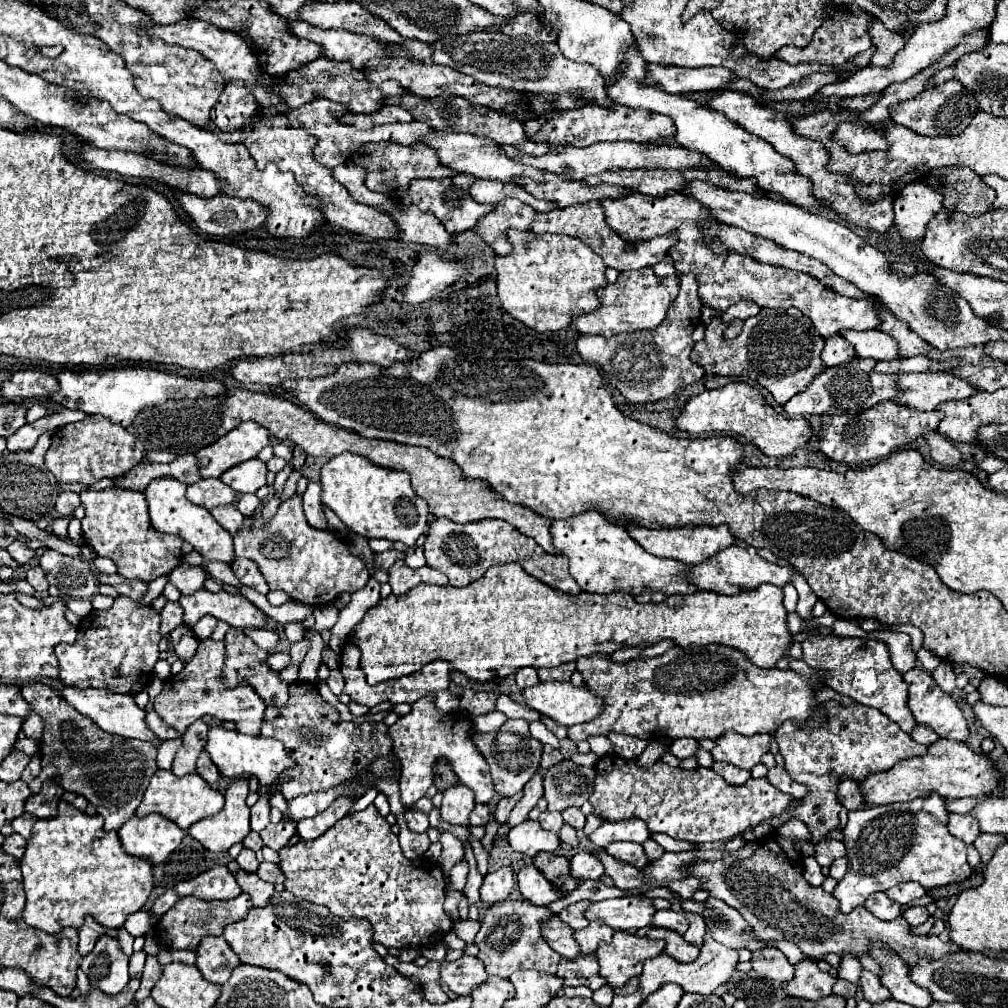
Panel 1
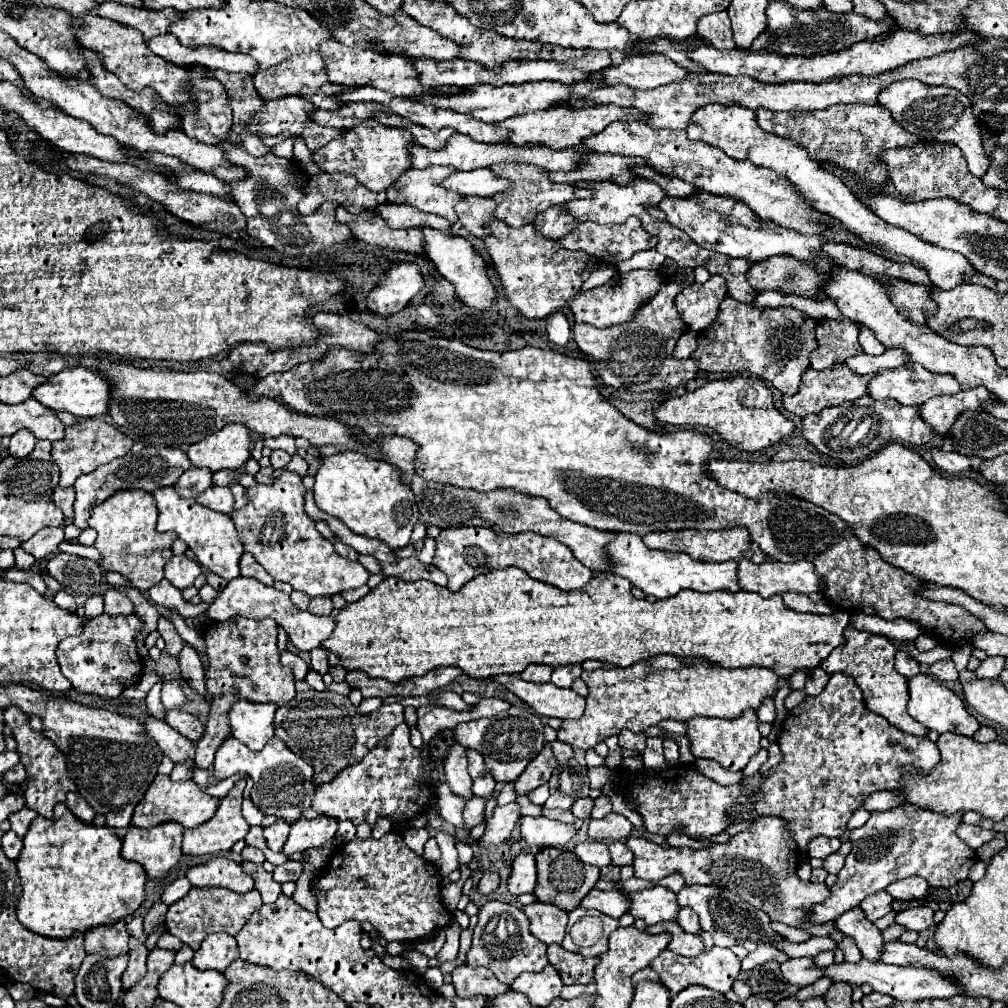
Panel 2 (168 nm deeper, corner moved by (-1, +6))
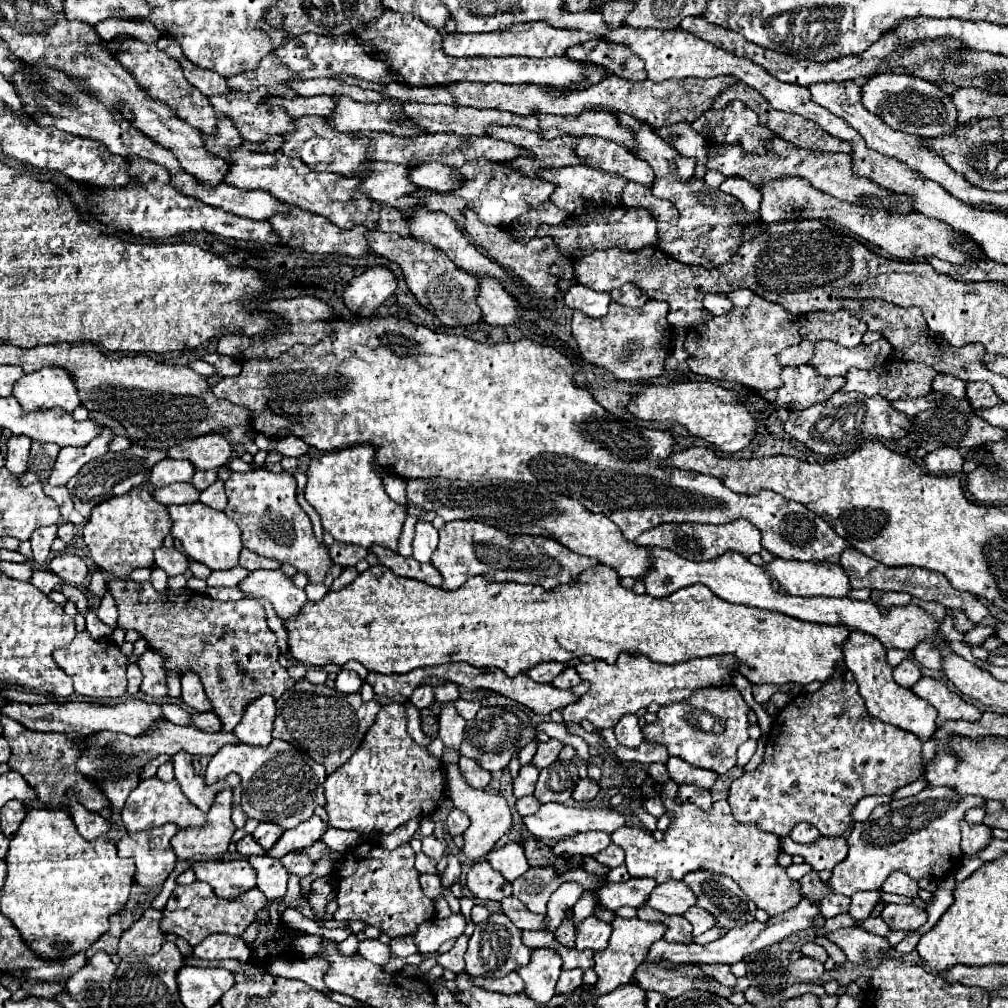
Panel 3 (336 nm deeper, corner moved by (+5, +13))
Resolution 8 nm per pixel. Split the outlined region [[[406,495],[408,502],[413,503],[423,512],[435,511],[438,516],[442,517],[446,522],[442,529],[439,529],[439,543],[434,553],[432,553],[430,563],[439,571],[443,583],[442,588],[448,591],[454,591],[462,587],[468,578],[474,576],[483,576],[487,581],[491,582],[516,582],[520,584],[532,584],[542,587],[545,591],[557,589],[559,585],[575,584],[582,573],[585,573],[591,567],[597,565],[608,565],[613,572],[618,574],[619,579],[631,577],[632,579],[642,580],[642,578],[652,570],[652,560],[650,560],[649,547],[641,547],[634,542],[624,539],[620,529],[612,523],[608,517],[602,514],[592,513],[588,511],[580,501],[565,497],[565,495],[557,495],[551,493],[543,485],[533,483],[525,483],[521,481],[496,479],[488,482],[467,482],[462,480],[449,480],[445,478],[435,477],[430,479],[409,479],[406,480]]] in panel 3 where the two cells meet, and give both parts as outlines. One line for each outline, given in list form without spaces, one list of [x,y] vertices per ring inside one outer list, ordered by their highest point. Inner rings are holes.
[[[435,477],[430,479],[409,479],[406,480],[406,495],[408,502],[413,503],[423,512],[435,511],[445,522],[459,519],[471,519],[501,529],[509,535],[531,535],[556,539],[558,543],[570,549],[578,555],[594,557],[601,564],[608,565],[613,572],[618,574],[619,579],[631,577],[642,580],[652,570],[649,547],[641,547],[634,542],[624,539],[620,529],[612,523],[608,517],[602,514],[588,511],[580,501],[551,493],[543,485],[525,483],[521,481],[496,479],[488,482],[467,482],[462,480],[449,480]]]
[[[471,519],[449,521],[439,529],[439,543],[432,553],[430,563],[442,577],[442,588],[448,591],[462,587],[468,578],[478,575],[491,582],[532,584],[551,591],[559,585],[575,584],[582,573],[601,565],[594,557],[578,555],[556,539],[509,535],[501,529]]]

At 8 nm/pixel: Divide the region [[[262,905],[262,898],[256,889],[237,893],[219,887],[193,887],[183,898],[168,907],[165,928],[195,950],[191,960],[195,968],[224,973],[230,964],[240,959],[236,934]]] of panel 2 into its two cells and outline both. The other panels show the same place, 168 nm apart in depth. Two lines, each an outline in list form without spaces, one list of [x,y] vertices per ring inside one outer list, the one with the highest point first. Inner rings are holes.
[[[193,887],[183,898],[168,907],[165,928],[172,936],[180,938],[183,944],[198,951],[209,934],[226,933],[236,937],[242,926],[248,923],[250,916],[262,905],[262,898],[256,889],[237,893],[219,887]]]
[[[213,933],[206,936],[198,951],[195,951],[191,964],[198,970],[214,970],[224,973],[230,964],[239,959],[235,936]]]

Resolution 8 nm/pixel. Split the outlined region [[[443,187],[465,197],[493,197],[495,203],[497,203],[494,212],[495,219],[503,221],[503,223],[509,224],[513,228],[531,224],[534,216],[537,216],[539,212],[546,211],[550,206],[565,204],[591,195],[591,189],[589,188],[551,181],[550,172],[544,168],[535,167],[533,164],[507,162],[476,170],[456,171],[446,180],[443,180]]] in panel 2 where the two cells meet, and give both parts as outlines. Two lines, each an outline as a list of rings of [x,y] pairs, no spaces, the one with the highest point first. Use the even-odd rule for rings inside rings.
[[[502,162],[492,165],[491,171],[494,172],[494,175],[501,176],[503,179],[510,181],[507,190],[503,190],[503,192],[493,197],[495,203],[497,203],[494,217],[513,228],[524,226],[524,224],[531,224],[534,216],[537,216],[539,212],[546,211],[550,206],[565,204],[572,200],[587,198],[591,195],[591,189],[589,188],[579,187],[576,184],[551,181],[549,171],[546,171],[544,168],[535,167],[533,164]]]
[[[491,167],[469,171],[456,171],[446,180],[443,187],[459,195],[491,198],[509,188],[510,181],[494,175]]]

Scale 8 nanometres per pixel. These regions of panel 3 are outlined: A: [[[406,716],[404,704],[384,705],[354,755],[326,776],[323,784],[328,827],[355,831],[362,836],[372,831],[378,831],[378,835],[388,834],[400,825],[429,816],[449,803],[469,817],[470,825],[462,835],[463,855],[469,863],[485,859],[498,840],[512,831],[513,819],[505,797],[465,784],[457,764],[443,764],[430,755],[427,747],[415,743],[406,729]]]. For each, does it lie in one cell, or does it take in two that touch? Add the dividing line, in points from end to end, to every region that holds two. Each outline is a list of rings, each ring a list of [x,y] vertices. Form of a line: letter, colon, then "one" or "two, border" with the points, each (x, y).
A: two, border (445, 764), (444, 788), (448, 802)

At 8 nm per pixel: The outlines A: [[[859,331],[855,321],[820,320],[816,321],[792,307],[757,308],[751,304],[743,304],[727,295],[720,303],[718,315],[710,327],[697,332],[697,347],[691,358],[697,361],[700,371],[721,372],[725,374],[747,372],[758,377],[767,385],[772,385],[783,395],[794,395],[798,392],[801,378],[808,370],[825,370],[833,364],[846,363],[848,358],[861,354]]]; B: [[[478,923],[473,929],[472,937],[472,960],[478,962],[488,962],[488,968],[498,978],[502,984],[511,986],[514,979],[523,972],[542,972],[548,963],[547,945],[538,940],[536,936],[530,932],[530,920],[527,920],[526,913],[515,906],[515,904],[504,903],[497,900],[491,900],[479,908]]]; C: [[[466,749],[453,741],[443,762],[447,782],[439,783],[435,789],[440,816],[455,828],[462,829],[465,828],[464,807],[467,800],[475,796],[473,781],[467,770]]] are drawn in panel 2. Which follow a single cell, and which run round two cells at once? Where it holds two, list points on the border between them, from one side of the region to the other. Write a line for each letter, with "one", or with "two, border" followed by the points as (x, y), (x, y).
A: two, border (817, 321), (815, 326), (817, 345), (809, 354), (809, 365), (811, 367)
B: one
C: two, border (446, 782), (457, 795), (466, 801)

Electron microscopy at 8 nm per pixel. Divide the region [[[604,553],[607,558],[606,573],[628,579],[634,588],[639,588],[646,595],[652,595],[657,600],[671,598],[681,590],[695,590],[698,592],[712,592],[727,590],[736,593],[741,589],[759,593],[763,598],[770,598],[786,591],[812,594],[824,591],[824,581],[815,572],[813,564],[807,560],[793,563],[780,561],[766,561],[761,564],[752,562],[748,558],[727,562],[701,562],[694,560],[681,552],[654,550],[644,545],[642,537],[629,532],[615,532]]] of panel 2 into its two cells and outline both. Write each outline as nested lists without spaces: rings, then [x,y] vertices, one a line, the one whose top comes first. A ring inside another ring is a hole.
[[[615,532],[604,553],[607,558],[606,573],[628,579],[634,588],[639,588],[646,595],[652,595],[657,600],[671,598],[681,590],[712,592],[727,590],[736,593],[741,590],[737,581],[737,561],[701,562],[694,560],[681,552],[654,550],[644,545],[642,537],[629,532]]]
[[[740,557],[737,561],[737,581],[741,589],[770,598],[786,591],[812,594],[824,591],[824,581],[807,560],[793,563],[766,561],[761,564]]]

